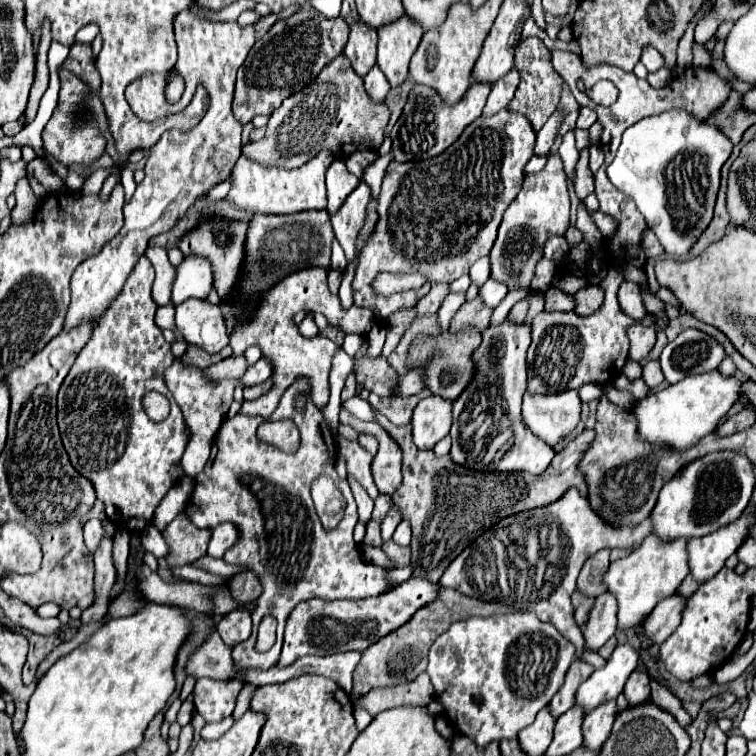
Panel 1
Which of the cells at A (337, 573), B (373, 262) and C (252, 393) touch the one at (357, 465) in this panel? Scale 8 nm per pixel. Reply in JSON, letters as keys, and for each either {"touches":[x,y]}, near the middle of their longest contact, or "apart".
{"A":{"touches":[337,446]},"B":"apart","C":"apart"}

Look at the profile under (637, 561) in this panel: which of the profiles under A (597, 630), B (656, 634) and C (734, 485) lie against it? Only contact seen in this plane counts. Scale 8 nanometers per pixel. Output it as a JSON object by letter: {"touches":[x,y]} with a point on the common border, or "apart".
{"A":{"touches":[616,606]},"B":{"touches":[656,605]},"C":{"touches":[670,539]}}

